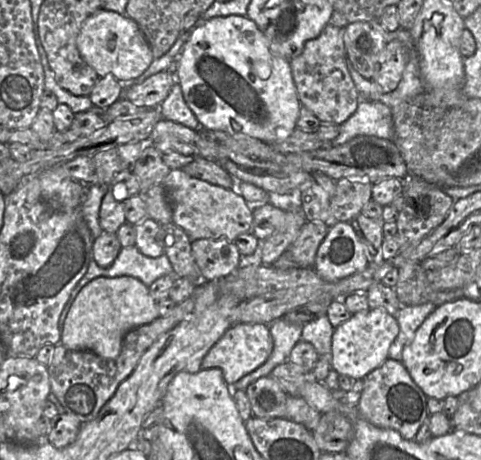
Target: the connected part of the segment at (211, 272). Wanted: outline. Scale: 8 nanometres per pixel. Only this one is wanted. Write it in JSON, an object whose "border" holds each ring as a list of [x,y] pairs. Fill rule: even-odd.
{"border":[[[196,239],[191,241],[191,249],[201,281],[219,281],[233,276],[243,257],[236,244],[226,239]]]}

